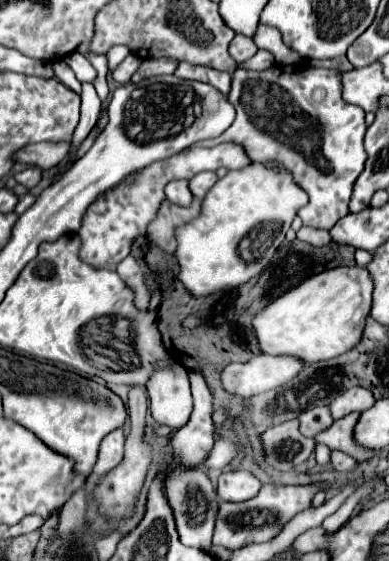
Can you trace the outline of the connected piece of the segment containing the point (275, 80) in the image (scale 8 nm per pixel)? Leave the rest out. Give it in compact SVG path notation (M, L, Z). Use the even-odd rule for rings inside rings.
M273 65L271 69L265 69L265 71L235 69L235 73L233 73L233 83L231 83L231 91L229 91L229 97L227 97L227 99L229 99L229 103L237 109L237 117L235 117L235 121L231 123L231 127L229 127L223 135L219 135L219 137L215 137L215 139L199 141L199 143L187 147L185 151L193 149L193 147L215 147L215 145L219 145L219 143L233 141L233 143L241 143L241 145L245 147L245 151L249 153L251 161L263 163L263 165L267 165L269 169L283 169L283 171L289 171L289 175L295 179L295 183L309 195L309 203L297 211L297 215L301 217L303 225L307 225L307 227L331 229L341 217L345 217L345 215L349 213L347 203L349 203L349 197L351 197L351 191L353 191L353 183L355 183L355 179L361 175L363 165L365 165L365 159L367 159L365 149L363 149L363 135L365 135L367 125L365 125L365 111L363 111L361 107L357 107L357 105L349 105L349 103L341 97L341 73L339 73L339 71L335 71L335 69L321 69L321 67L309 67L309 65L305 65L305 67L301 67L301 65Z

